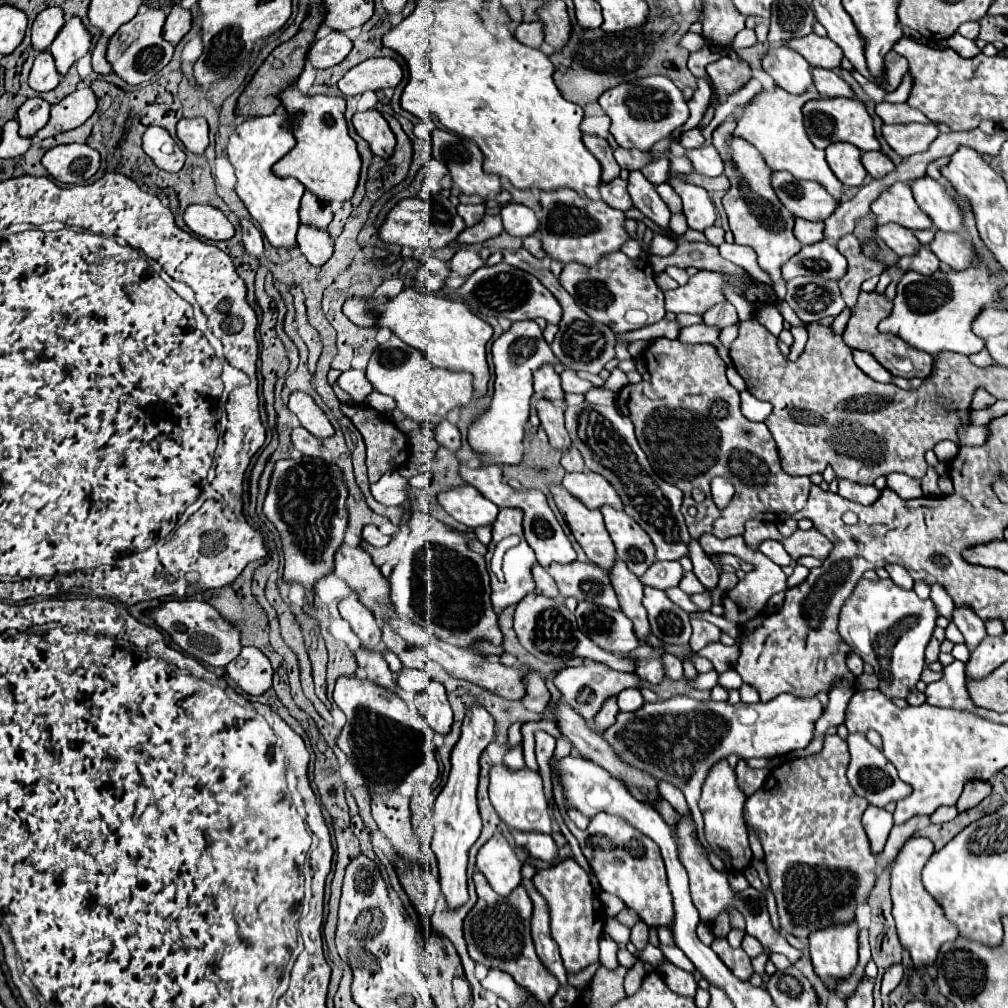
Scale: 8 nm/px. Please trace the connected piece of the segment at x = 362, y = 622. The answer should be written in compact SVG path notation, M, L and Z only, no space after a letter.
M352 591L346 601L340 603L340 615L352 625L354 633L360 637L362 647L374 649L380 643L380 625L376 617L372 617L372 611L360 603L358 595Z

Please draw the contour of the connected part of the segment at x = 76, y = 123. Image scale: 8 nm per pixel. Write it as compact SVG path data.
M78 87L74 93L64 97L58 105L52 107L48 125L36 133L36 139L42 141L46 137L54 137L58 133L70 131L86 123L96 111L96 95L90 87Z

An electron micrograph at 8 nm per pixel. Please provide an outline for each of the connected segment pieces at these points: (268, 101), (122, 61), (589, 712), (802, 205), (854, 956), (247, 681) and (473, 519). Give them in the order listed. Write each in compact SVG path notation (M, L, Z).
M320 5L318 9L312 9L312 11L310 11L310 17L302 23L300 33L298 33L294 39L290 39L288 43L282 43L280 47L276 47L276 49L266 57L266 61L258 67L256 75L254 75L252 81L246 85L246 89L242 91L242 95L238 97L236 115L240 115L240 117L272 115L272 113L280 107L278 93L284 91L290 83L294 83L294 81L298 79L298 75L302 73L304 61L306 61L306 53L308 53L310 45L314 43L314 35L316 35L316 29L320 27L322 19L324 19L324 5Z
M148 9L144 13L138 13L132 21L122 25L108 41L108 53L106 59L112 65L114 73L122 77L130 85L140 85L150 81L162 67L166 67L172 59L174 45L162 39L162 27L164 27L166 15L162 9Z
M586 661L578 667L566 667L562 669L556 677L554 677L554 685L558 687L558 691L562 693L564 701L576 711L580 713L580 717L586 721L586 723L592 723L592 719L596 717L596 713L600 711L600 705L604 705L604 699L610 699L610 697L618 697L618 693L622 689L642 689L640 685L640 679L638 675L634 673L618 673L618 671L612 671L610 667L602 665L602 663L596 663L596 661Z
M776 173L772 177L772 187L786 209L808 221L824 221L840 205L820 183L796 181L788 173Z
M856 921L814 931L808 935L808 941L814 971L828 987L834 987L836 981L846 979L854 971L858 963Z
M244 647L242 653L226 667L226 673L248 695L262 695L272 687L274 669L270 659L256 647Z
M462 485L462 487L454 487L438 493L438 503L458 523L464 523L472 529L480 525L492 525L500 511L492 501L482 497L470 485Z

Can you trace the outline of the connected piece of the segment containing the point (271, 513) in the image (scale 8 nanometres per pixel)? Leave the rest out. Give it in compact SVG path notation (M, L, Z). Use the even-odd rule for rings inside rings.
M300 457L278 461L272 473L270 489L264 501L264 515L276 525L284 547L284 579L300 581L306 587L306 599L312 601L312 587L334 567L334 553L342 545L348 525L346 513L348 489L342 471L324 459Z

